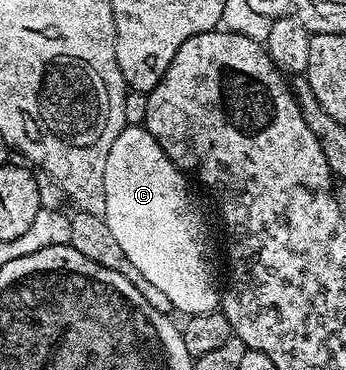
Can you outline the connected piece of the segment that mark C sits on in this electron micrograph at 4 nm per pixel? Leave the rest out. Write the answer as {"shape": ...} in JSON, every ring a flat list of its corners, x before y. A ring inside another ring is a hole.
{"shape":[[144,126,122,128,116,142,112,142,112,150,108,150,108,162,104,166,104,219,108,230,112,230,116,242,120,242,120,250,128,254,128,262,166,295,175,313,186,312,187,317,213,312,220,304,220,284,214,281,214,272,206,257,206,220,194,205,189,183,187,173,170,161,160,142,156,142]]}

